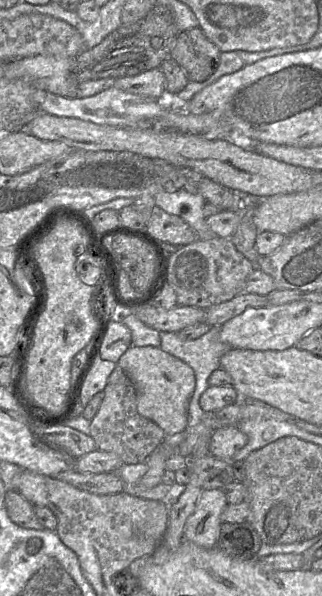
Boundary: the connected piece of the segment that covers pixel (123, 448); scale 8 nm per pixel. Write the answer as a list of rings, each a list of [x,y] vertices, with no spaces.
[[[116,365],[107,379],[103,390],[104,398],[90,424],[90,436],[97,448],[116,454],[124,464],[146,462],[152,452],[161,445],[167,435],[153,421],[139,414],[136,389],[121,367]]]

